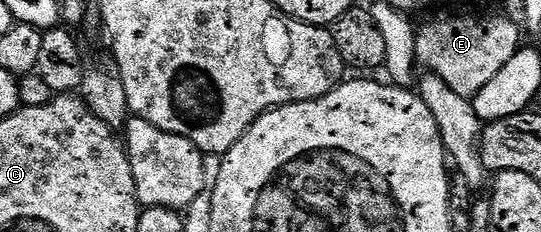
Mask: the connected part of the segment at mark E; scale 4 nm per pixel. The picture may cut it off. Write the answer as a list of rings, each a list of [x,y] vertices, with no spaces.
[[[437,16],[418,27],[416,34],[418,65],[447,82],[455,94],[470,98],[480,97],[483,86],[515,58],[523,44],[521,32],[509,16]]]

